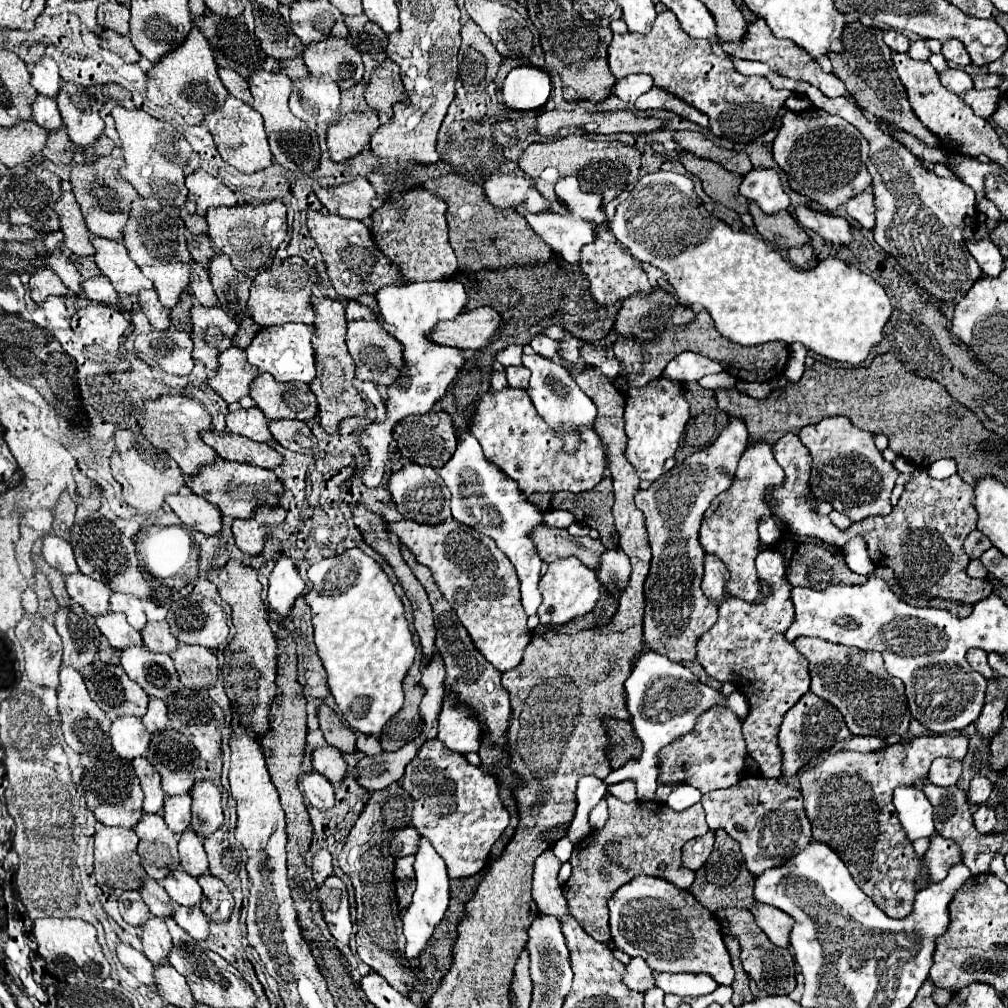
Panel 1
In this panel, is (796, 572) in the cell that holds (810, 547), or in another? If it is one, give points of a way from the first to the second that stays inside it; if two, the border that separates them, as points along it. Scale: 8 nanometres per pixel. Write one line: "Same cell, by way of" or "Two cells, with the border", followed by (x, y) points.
Same cell, by way of (802, 560)

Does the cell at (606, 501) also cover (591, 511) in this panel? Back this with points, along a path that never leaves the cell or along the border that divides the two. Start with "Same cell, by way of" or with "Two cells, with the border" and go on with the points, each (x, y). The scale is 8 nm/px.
Same cell, by way of (598, 504)

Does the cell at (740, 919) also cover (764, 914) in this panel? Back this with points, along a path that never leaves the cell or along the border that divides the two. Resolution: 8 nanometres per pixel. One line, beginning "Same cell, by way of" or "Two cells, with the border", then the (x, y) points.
Two cells, with the border (750, 909), (751, 914), (755, 917), (757, 926), (761, 927), (761, 930), (765, 932), (769, 940), (775, 946), (790, 949)

